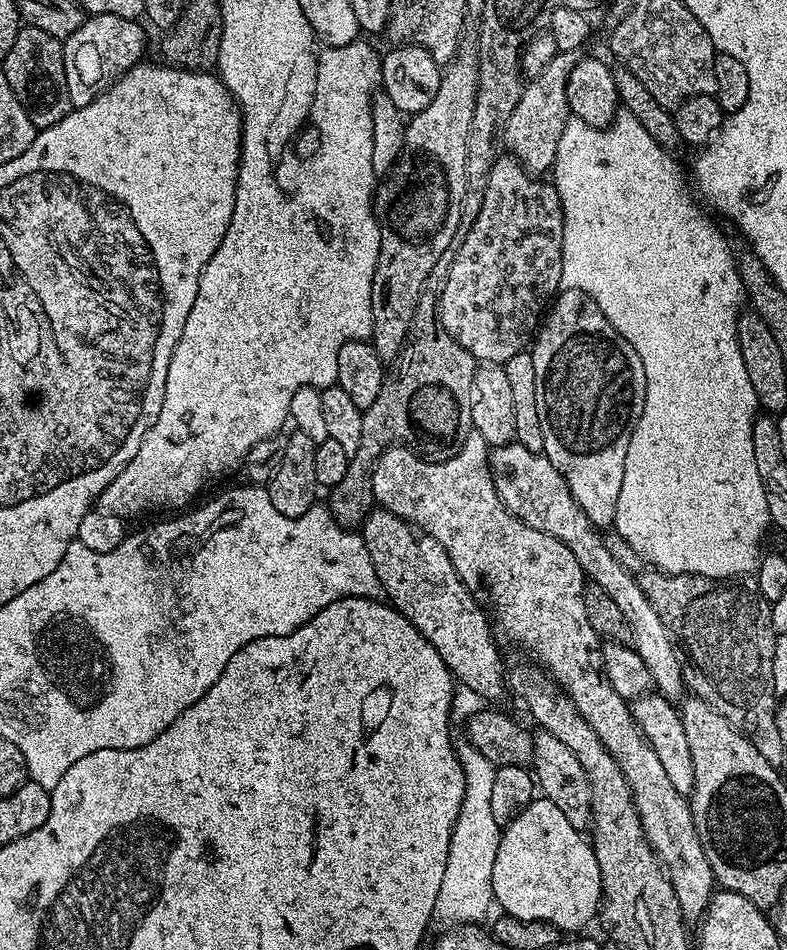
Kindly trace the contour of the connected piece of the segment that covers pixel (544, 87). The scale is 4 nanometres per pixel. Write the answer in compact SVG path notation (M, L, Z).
M557 52L540 74L531 77L525 83L524 92L518 98L518 106L514 106L514 114L510 114L510 122L506 122L503 143L506 142L512 147L509 148L511 155L520 161L526 172L547 173L556 160L558 138L562 138L562 130L570 118L566 82L570 78L570 70L574 70L577 59L577 53Z

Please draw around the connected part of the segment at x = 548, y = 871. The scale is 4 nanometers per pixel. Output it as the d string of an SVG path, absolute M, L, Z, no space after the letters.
M543 798L533 799L532 804L503 829L492 875L495 903L499 907L501 904L504 907L501 909L515 920L541 920L553 924L564 934L579 933L576 932L579 928L586 927L595 916L597 919L602 908L598 862L592 853L591 843L580 836L583 836L581 829L570 826L554 802Z

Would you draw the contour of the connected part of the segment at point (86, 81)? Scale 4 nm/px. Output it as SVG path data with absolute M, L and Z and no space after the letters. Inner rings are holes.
M102 14L101 16L88 16L82 26L74 34L70 34L63 41L64 61L66 62L66 86L70 90L70 102L73 109L85 108L87 104L93 104L102 93L106 92L110 85L119 80L125 72L135 68L145 59L144 56L144 32L141 25L135 20L118 18L114 14Z

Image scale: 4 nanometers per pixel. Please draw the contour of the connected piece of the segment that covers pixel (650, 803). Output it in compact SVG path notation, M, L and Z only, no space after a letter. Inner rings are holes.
M470 438L452 460L429 462L427 459L419 460L416 456L419 455L407 446L393 446L381 454L376 469L372 472L372 495L375 503L386 511L393 512L423 535L436 539L449 555L454 570L465 582L484 580L488 587L492 612L496 615L495 627L500 627L518 647L525 648L552 675L551 683L563 693L568 703L590 726L590 730L594 730L614 762L618 762L632 791L642 830L650 846L656 851L656 857L664 865L668 881L674 886L674 894L678 898L678 906L685 921L699 921L712 900L714 881L710 862L706 862L706 854L694 826L692 805L689 797L674 790L658 754L654 754L654 746L646 742L642 730L634 722L629 701L619 696L604 675L602 640L586 618L586 577L578 558L574 558L572 551L562 542L558 542L558 538L542 530L534 530L534 526L526 526L526 522L519 520L502 503L500 495L496 493L496 483L492 480L490 446L485 440Z

